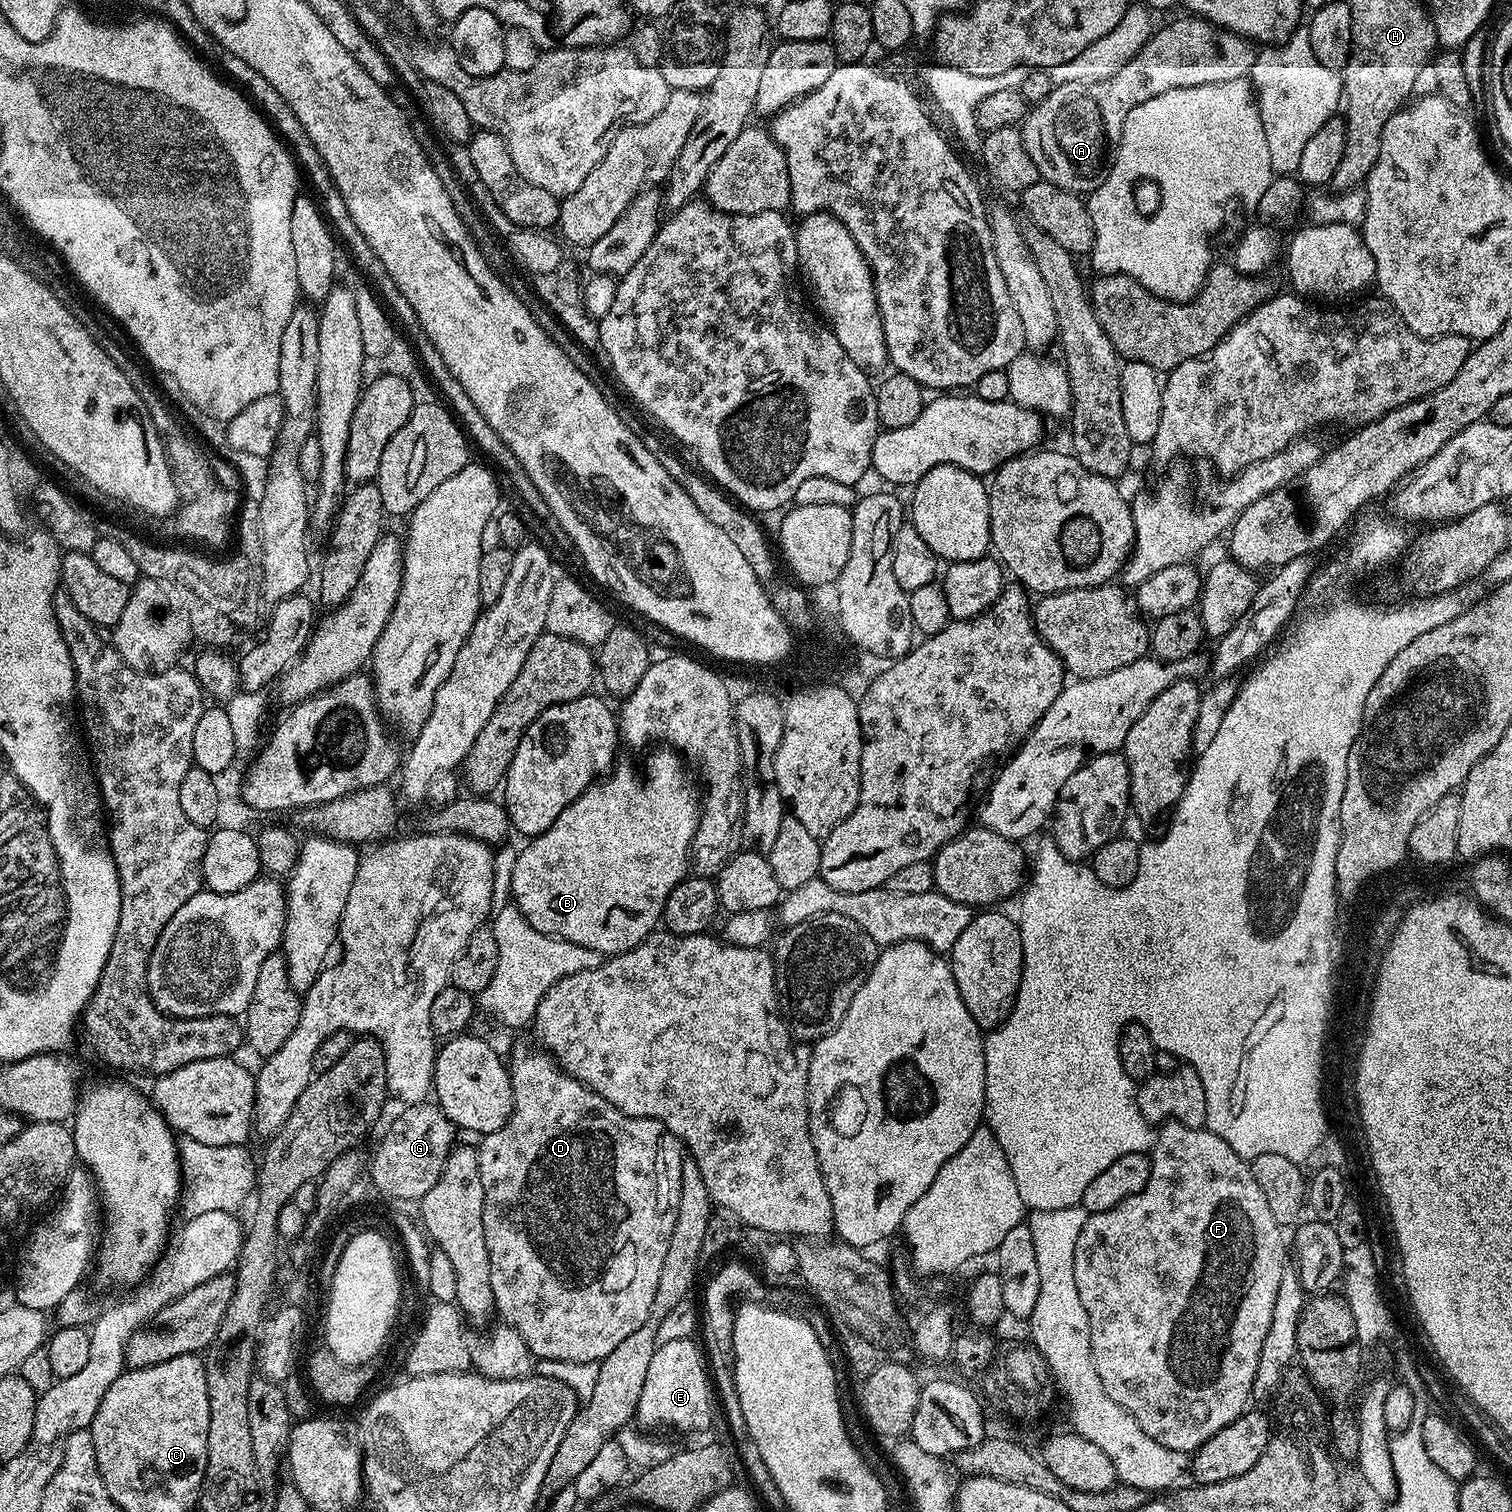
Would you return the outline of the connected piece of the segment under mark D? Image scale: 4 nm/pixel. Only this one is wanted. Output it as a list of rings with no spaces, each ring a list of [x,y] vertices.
[[[535,1050],[535,1051],[536,1051],[536,1052],[524,1052],[524,1053],[522,1053],[522,1054],[521,1054],[521,1056],[516,1056],[516,1057],[514,1057],[514,1058],[513,1058],[513,1060],[512,1060],[512,1064],[511,1064],[511,1060],[510,1060],[510,1075],[511,1075],[511,1078],[512,1078],[512,1093],[513,1093],[513,1094],[514,1094],[514,1106],[513,1106],[513,1107],[512,1107],[512,1113],[511,1113],[511,1114],[510,1114],[510,1118],[509,1118],[509,1119],[508,1119],[508,1121],[507,1121],[507,1122],[506,1122],[506,1126],[502,1126],[502,1130],[498,1130],[498,1131],[497,1131],[497,1132],[489,1132],[489,1133],[487,1133],[487,1135],[485,1135],[485,1136],[484,1136],[484,1137],[483,1137],[483,1139],[481,1139],[481,1140],[484,1140],[484,1141],[482,1141],[482,1142],[481,1142],[481,1144],[478,1144],[478,1166],[479,1166],[479,1167],[480,1167],[480,1177],[481,1177],[481,1178],[482,1178],[482,1190],[483,1190],[483,1191],[484,1191],[484,1209],[483,1209],[483,1210],[482,1210],[482,1230],[486,1230],[486,1250],[487,1250],[487,1251],[488,1251],[488,1253],[489,1253],[489,1254],[490,1254],[490,1290],[494,1290],[494,1302],[495,1302],[495,1303],[496,1303],[496,1306],[495,1306],[495,1311],[496,1311],[496,1312],[497,1312],[497,1313],[498,1313],[498,1316],[499,1316],[499,1312],[500,1312],[500,1316],[501,1316],[501,1318],[502,1318],[502,1319],[504,1319],[504,1320],[501,1320],[501,1321],[503,1321],[503,1323],[504,1323],[504,1324],[505,1324],[505,1325],[507,1325],[507,1327],[510,1327],[510,1328],[513,1328],[513,1329],[514,1329],[514,1331],[516,1331],[516,1333],[518,1333],[518,1335],[519,1335],[519,1336],[521,1336],[521,1338],[522,1338],[522,1339],[524,1339],[524,1341],[525,1341],[525,1342],[526,1342],[526,1346],[527,1346],[527,1347],[528,1347],[528,1348],[529,1348],[529,1349],[530,1349],[530,1350],[531,1350],[531,1352],[532,1352],[532,1355],[533,1355],[533,1357],[535,1357],[535,1359],[536,1359],[536,1360],[537,1360],[537,1361],[541,1361],[541,1360],[561,1360],[561,1361],[562,1361],[562,1362],[599,1362],[599,1361],[601,1361],[601,1360],[604,1360],[604,1359],[605,1359],[605,1358],[606,1358],[606,1354],[610,1354],[610,1350],[614,1350],[614,1346],[619,1346],[619,1344],[620,1344],[620,1343],[622,1343],[622,1342],[626,1342],[626,1338],[627,1338],[627,1337],[628,1337],[628,1335],[630,1335],[630,1334],[634,1334],[634,1330],[638,1330],[638,1326],[642,1326],[642,1325],[643,1325],[643,1324],[644,1324],[644,1323],[645,1323],[645,1322],[646,1322],[646,1318],[647,1318],[647,1317],[648,1317],[648,1315],[649,1315],[649,1314],[650,1314],[650,1306],[654,1306],[654,1294],[655,1294],[655,1292],[656,1292],[656,1291],[657,1291],[657,1290],[658,1290],[658,1278],[659,1278],[659,1277],[660,1277],[660,1273],[661,1273],[661,1271],[662,1271],[662,1258],[666,1258],[666,1246],[670,1246],[670,1234],[671,1234],[671,1232],[673,1232],[673,1231],[674,1231],[674,1222],[675,1222],[675,1221],[676,1221],[676,1219],[677,1219],[677,1218],[678,1218],[678,1194],[682,1194],[682,1162],[683,1162],[683,1161],[684,1161],[684,1160],[685,1160],[685,1159],[686,1159],[686,1152],[685,1152],[685,1149],[684,1149],[684,1148],[683,1148],[683,1147],[682,1147],[682,1145],[681,1145],[681,1143],[680,1143],[680,1140],[679,1140],[679,1138],[677,1138],[677,1137],[676,1137],[676,1135],[674,1135],[674,1134],[673,1134],[673,1133],[672,1133],[672,1132],[671,1132],[671,1131],[670,1131],[670,1130],[669,1130],[669,1129],[668,1129],[668,1128],[667,1128],[667,1126],[666,1126],[666,1125],[664,1125],[664,1124],[663,1124],[663,1122],[662,1122],[662,1121],[661,1121],[661,1120],[655,1120],[655,1119],[654,1119],[654,1118],[642,1118],[642,1117],[641,1117],[641,1116],[627,1116],[627,1114],[626,1114],[626,1113],[624,1113],[624,1112],[623,1112],[623,1111],[622,1111],[622,1110],[618,1110],[618,1106],[614,1106],[614,1105],[613,1105],[613,1104],[611,1104],[611,1103],[610,1103],[610,1102],[606,1102],[606,1098],[602,1098],[602,1094],[598,1094],[598,1093],[597,1093],[597,1092],[595,1092],[595,1091],[594,1091],[594,1090],[590,1090],[590,1089],[589,1089],[589,1088],[588,1088],[588,1087],[587,1087],[587,1086],[585,1086],[585,1084],[583,1084],[583,1083],[582,1083],[582,1082],[578,1082],[578,1081],[577,1081],[577,1080],[575,1080],[575,1079],[574,1079],[574,1077],[572,1077],[572,1076],[569,1076],[569,1075],[568,1075],[568,1073],[567,1073],[567,1072],[565,1072],[565,1071],[564,1071],[564,1069],[563,1069],[563,1068],[561,1068],[561,1067],[560,1067],[560,1065],[559,1065],[559,1064],[557,1064],[557,1063],[556,1063],[556,1061],[555,1061],[555,1060],[553,1060],[553,1059],[552,1059],[552,1057],[551,1057],[551,1056],[549,1056],[549,1055],[548,1055],[548,1053],[547,1053],[547,1052],[545,1052],[545,1051],[543,1051],[543,1050]]]

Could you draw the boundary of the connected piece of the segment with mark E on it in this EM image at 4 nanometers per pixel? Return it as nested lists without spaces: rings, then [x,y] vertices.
[[[695,1339],[666,1342],[657,1347],[646,1383],[642,1385],[642,1398],[634,1417],[641,1429],[677,1428],[680,1432],[700,1432],[712,1424],[714,1384],[708,1381],[708,1368],[704,1365],[704,1352]]]

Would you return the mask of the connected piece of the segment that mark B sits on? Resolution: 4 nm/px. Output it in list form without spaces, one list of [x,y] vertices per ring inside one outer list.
[[[664,751],[668,752],[653,754],[652,761],[644,768],[644,772],[648,776],[642,777],[641,780],[639,774],[630,765],[623,764],[623,762],[617,763],[611,775],[593,782],[573,804],[566,806],[566,810],[562,810],[562,814],[558,814],[558,818],[554,818],[554,822],[544,833],[531,837],[525,843],[528,845],[521,850],[520,857],[512,864],[512,896],[510,896],[510,900],[526,918],[526,922],[530,922],[530,926],[534,926],[534,930],[547,936],[557,936],[566,942],[574,942],[578,946],[586,946],[586,950],[594,950],[605,957],[630,950],[657,931],[666,906],[666,898],[670,898],[670,890],[674,890],[674,886],[689,875],[690,849],[693,847],[696,831],[700,825],[700,809],[702,807],[701,797],[699,795],[696,797],[695,790],[688,785],[688,780],[684,777],[685,761],[675,751]]]

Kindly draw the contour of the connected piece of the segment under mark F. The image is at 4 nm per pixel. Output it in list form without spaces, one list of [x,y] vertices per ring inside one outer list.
[[[1166,1120],[1155,1129],[1155,1140],[1150,1151],[1150,1178],[1140,1192],[1118,1202],[1105,1212],[1093,1212],[1082,1226],[1074,1249],[1074,1281],[1078,1298],[1090,1318],[1090,1346],[1094,1358],[1094,1370],[1102,1378],[1102,1390],[1142,1426],[1143,1432],[1150,1434],[1154,1442],[1162,1442],[1170,1450],[1189,1454],[1209,1440],[1218,1430],[1230,1426],[1238,1417],[1243,1416],[1253,1399],[1252,1387],[1254,1374],[1258,1374],[1258,1358],[1262,1354],[1262,1342],[1270,1330],[1270,1318],[1274,1318],[1274,1300],[1278,1298],[1278,1286],[1286,1271],[1284,1265],[1285,1229],[1274,1222],[1274,1214],[1266,1203],[1266,1194],[1254,1182],[1252,1165],[1236,1154],[1218,1134],[1209,1128],[1186,1126],[1177,1120]]]

